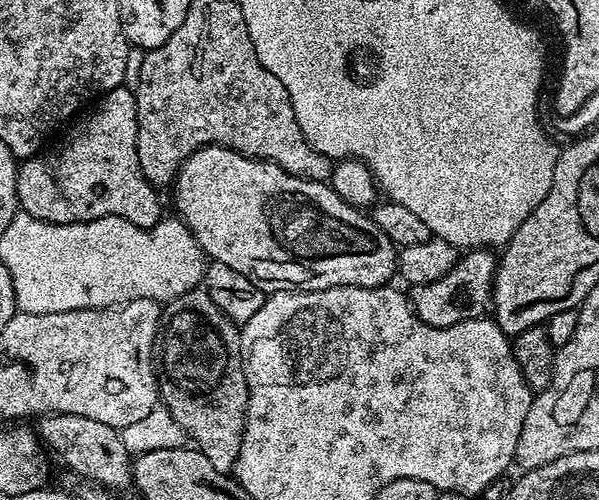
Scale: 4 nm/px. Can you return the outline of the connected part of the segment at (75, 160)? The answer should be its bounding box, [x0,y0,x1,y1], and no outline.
[17,86,162,226]

